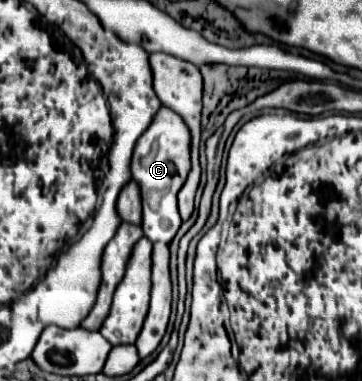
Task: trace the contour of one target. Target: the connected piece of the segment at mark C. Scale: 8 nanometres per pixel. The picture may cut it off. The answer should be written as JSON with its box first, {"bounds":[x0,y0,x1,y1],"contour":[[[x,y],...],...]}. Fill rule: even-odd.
{"bounds":[131,106,191,242],"contour":[[[161,106],[153,116],[153,122],[137,140],[131,172],[141,184],[143,196],[143,232],[151,242],[165,240],[171,242],[181,226],[181,216],[177,212],[177,192],[185,184],[191,170],[191,134],[183,118],[167,106]]]}

